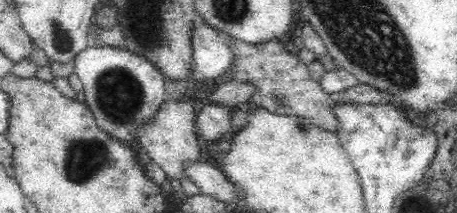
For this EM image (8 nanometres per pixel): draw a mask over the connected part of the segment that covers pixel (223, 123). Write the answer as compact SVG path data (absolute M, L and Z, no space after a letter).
M219 103L206 104L196 117L197 138L212 146L229 137L230 113L233 108L224 107Z

